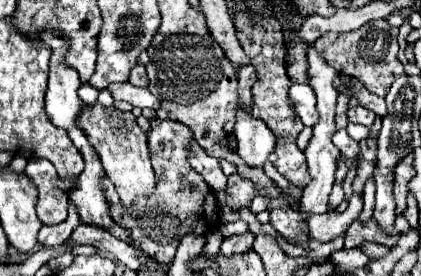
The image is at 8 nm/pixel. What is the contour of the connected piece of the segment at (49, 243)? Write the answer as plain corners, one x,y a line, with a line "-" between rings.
70,201
66,221
58,223
58,225
50,225
50,227
40,229
40,233
38,233
38,245
44,247
44,249
60,247
72,235
74,227
78,227
78,225
80,225
80,217
76,213
76,205
72,205
72,201

